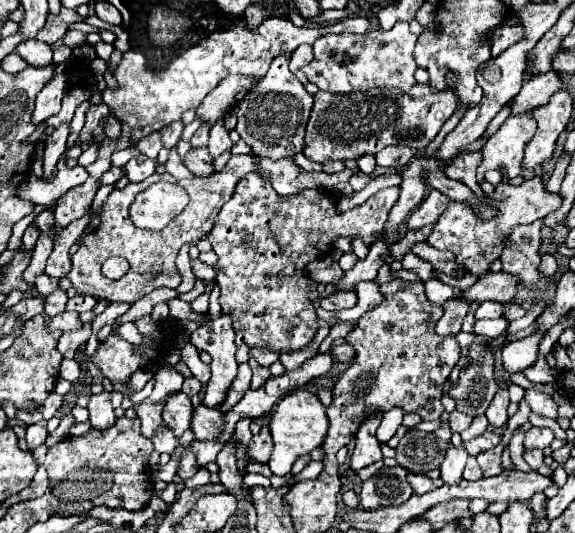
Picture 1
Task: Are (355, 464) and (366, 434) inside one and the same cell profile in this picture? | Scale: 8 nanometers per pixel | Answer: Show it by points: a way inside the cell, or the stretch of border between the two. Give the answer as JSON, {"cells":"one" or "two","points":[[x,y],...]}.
{"cells":"one","points":[[366,450]]}

